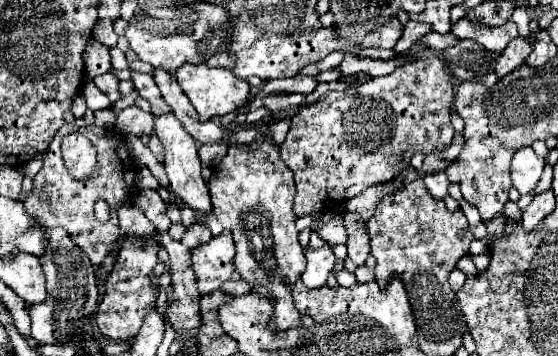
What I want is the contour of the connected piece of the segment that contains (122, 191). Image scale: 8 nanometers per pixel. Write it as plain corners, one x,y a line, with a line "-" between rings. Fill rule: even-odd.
64,125
52,139
46,155
44,155
44,167
38,171
38,175
34,177
34,189
24,197
24,209
26,213
30,213
30,217
36,217
36,221
40,221
40,225
46,227
64,227
72,241
90,257
90,261
94,265
100,265
104,261
104,257
108,255
110,247
120,239
120,229
118,229
118,219
116,219
116,209
128,199
132,187
134,187
134,179
136,179
136,163
130,157
124,139
122,137
98,137
92,135
88,129
78,129
82,131
92,145
96,147
98,153
98,163
96,169
92,171
92,177
88,177
86,181
76,181
62,159
60,153
60,141
64,139
64,135
72,133
74,127
72,125
-
98,199
104,199
110,205
110,219
108,221
96,221
94,217
94,203

